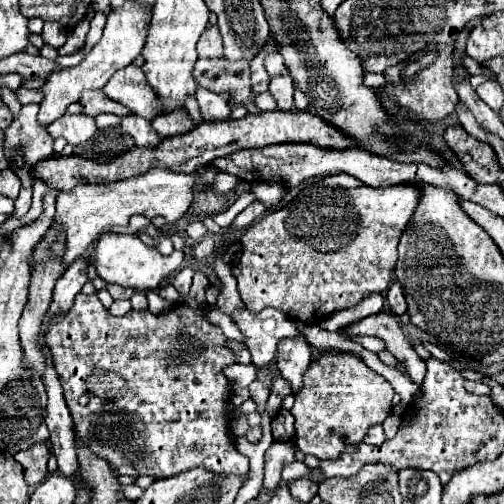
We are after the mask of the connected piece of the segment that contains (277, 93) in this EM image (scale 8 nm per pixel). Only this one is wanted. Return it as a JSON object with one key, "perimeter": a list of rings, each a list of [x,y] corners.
{"perimeter":[[[287,74],[271,78],[269,92],[273,94],[279,110],[283,110],[283,112],[293,110],[293,92],[295,92],[295,88],[293,88],[293,80]]]}

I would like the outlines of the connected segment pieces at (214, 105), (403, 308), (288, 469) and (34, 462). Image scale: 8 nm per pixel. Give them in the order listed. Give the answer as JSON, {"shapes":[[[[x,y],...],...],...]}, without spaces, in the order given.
{"shapes":[[[[197,88],[197,102],[201,106],[201,116],[203,120],[225,120],[231,114],[229,104],[215,92],[209,92],[205,88]]],[[[393,282],[391,288],[387,290],[387,302],[397,316],[407,312],[407,302],[405,302],[405,296],[403,296],[403,290],[401,290],[399,282]]],[[[291,462],[289,466],[285,466],[285,470],[281,472],[281,480],[283,482],[293,482],[297,478],[305,478],[309,476],[309,468],[303,464],[303,462]]],[[[33,444],[29,450],[15,454],[15,460],[25,468],[25,480],[29,486],[37,486],[43,482],[47,472],[49,448],[47,444]]]]}

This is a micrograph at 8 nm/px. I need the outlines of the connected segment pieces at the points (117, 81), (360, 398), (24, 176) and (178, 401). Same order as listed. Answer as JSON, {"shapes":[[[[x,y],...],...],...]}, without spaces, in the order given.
{"shapes":[[[[125,66],[113,74],[113,78],[107,82],[103,92],[127,106],[131,112],[143,118],[157,118],[157,94],[153,94],[153,88],[147,84],[147,78],[141,68],[137,66]]],[[[325,352],[319,358],[315,358],[309,366],[309,372],[305,372],[303,386],[295,394],[295,406],[291,408],[291,414],[295,416],[295,434],[297,434],[297,448],[303,454],[313,454],[317,458],[337,458],[347,444],[359,444],[369,426],[385,422],[385,418],[391,414],[391,400],[395,392],[391,384],[373,372],[361,358],[357,358],[351,352]]],[[[39,104],[21,106],[19,116],[5,130],[5,158],[9,168],[19,176],[25,188],[33,186],[31,168],[53,154],[53,138],[47,128],[37,122]]],[[[79,294],[69,314],[51,324],[45,338],[65,390],[77,438],[107,460],[117,474],[169,478],[195,466],[221,474],[247,474],[249,458],[229,440],[231,384],[221,372],[225,366],[235,364],[237,358],[225,348],[227,338],[217,326],[209,324],[203,308],[177,304],[171,312],[159,316],[149,310],[131,310],[125,318],[115,318],[103,308],[97,294]]]]}

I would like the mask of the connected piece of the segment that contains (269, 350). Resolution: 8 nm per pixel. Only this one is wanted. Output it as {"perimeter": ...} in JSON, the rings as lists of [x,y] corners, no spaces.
{"perimeter":[[[247,308],[233,312],[233,322],[245,336],[243,344],[251,352],[253,364],[257,368],[267,366],[275,352],[277,342],[285,336],[297,336],[295,322],[275,308],[265,308],[259,314],[251,314]]]}

